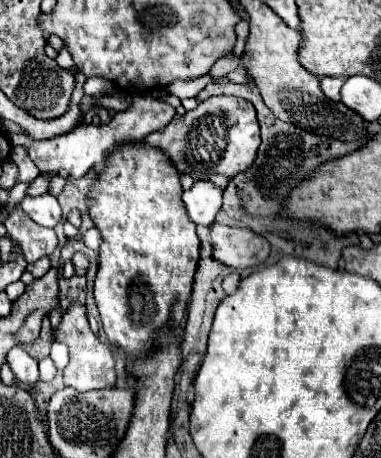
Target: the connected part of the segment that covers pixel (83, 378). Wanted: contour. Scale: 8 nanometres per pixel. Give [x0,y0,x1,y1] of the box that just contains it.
[53,303,115,391]

